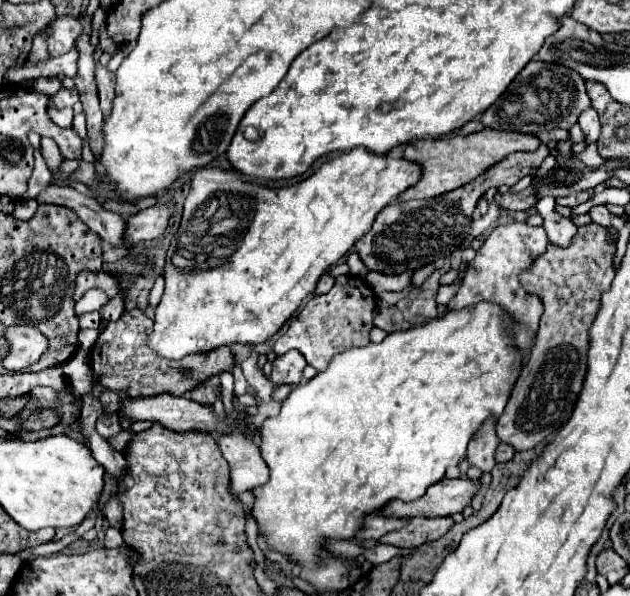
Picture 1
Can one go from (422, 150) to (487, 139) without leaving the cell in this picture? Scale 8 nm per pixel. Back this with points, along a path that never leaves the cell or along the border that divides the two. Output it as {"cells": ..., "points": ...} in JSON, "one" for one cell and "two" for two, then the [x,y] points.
{"cells":"one","points":[[454,149]]}

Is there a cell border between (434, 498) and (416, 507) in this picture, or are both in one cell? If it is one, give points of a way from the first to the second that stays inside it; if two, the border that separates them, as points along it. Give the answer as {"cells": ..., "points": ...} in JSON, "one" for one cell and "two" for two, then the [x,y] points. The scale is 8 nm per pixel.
{"cells":"one","points":[[425,504]]}

